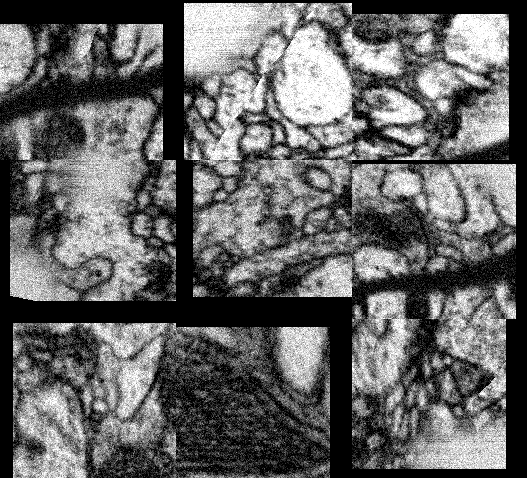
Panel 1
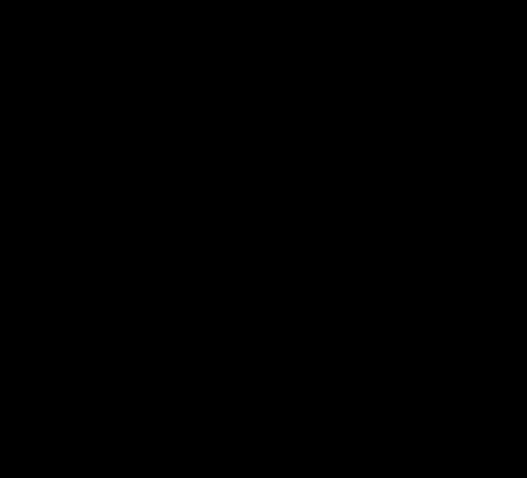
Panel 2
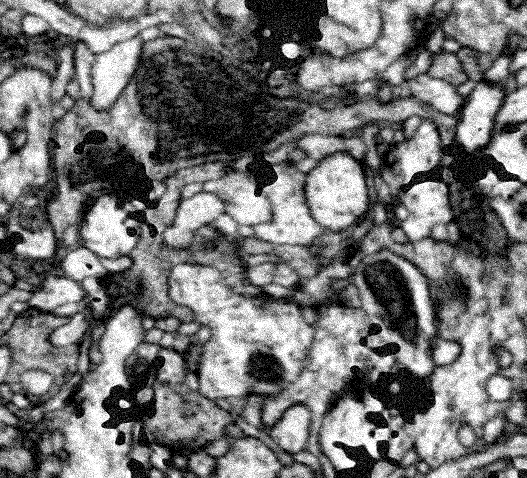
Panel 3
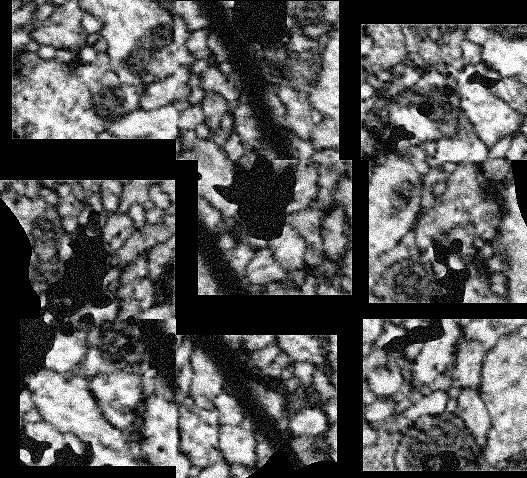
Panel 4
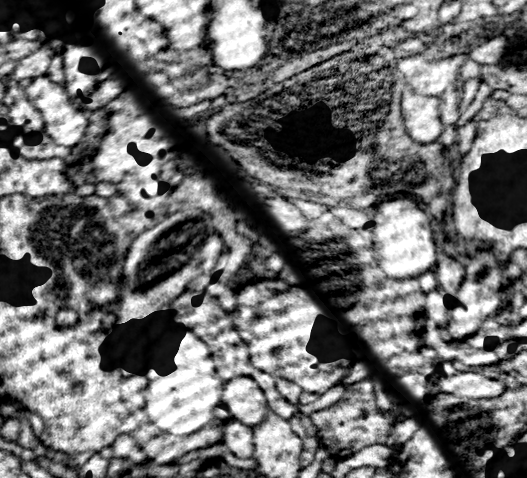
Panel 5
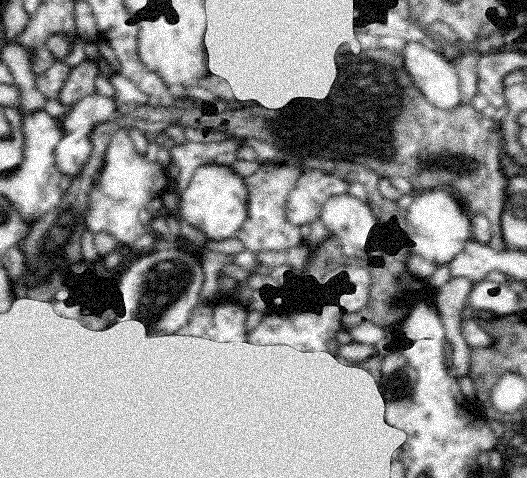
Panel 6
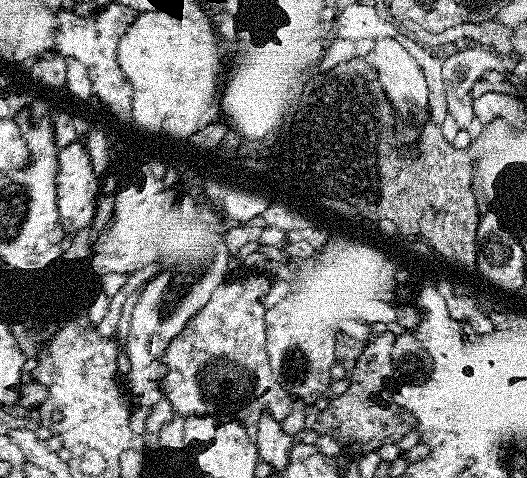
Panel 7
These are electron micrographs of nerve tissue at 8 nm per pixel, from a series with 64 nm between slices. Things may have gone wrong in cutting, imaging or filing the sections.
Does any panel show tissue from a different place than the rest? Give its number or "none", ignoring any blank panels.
4

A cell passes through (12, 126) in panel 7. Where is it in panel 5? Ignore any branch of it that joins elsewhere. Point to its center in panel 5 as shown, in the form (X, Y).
(68, 128)

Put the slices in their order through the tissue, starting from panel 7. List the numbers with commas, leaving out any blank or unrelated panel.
7, 6, 3, 1, 5

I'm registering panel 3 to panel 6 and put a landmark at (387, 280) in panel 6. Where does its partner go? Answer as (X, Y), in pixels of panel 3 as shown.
(155, 274)

